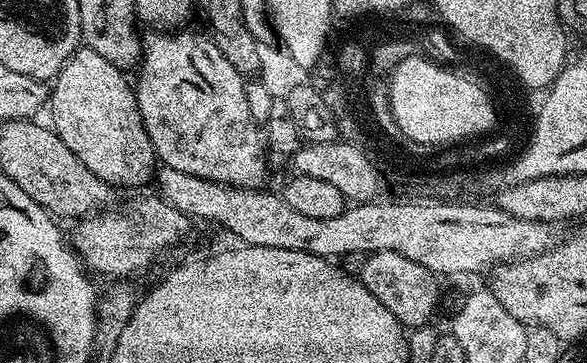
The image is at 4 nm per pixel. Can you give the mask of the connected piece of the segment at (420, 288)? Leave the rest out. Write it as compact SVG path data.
M392 250L375 251L364 259L359 280L369 293L373 293L405 329L426 326L439 299L439 281L435 273Z

